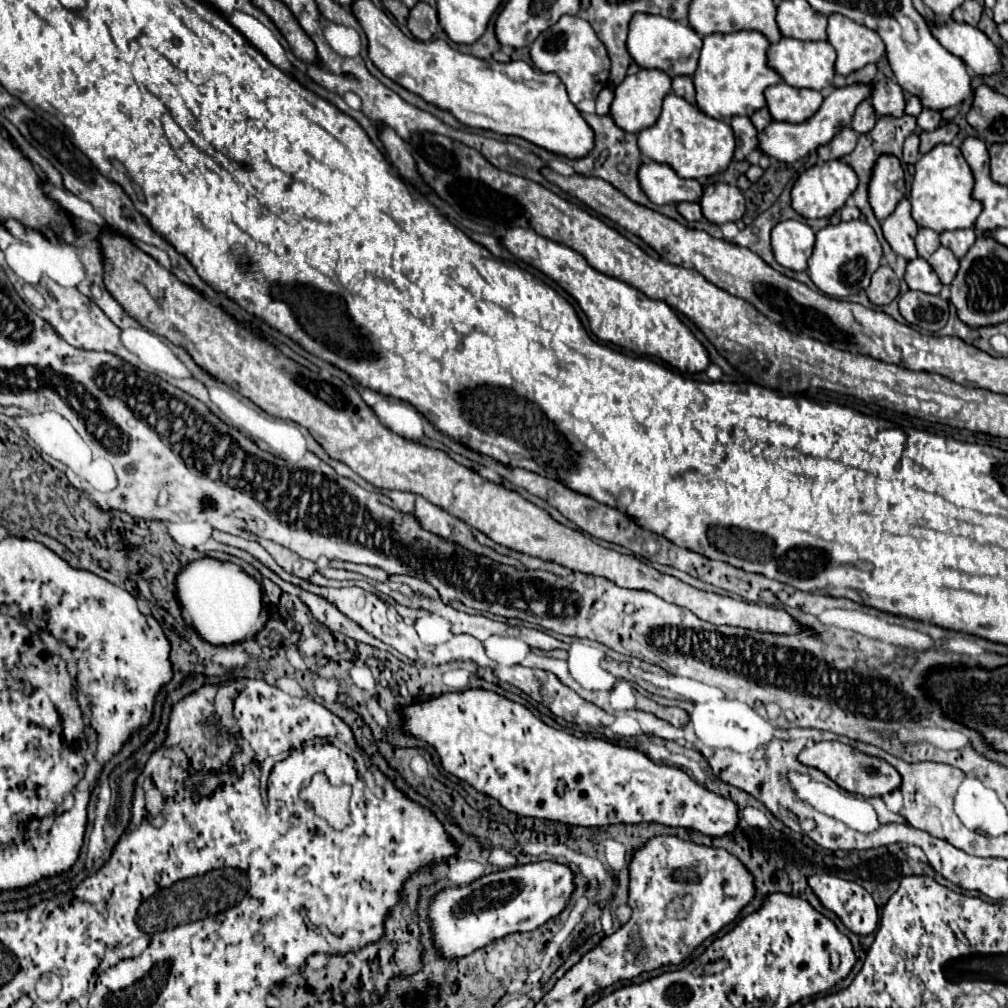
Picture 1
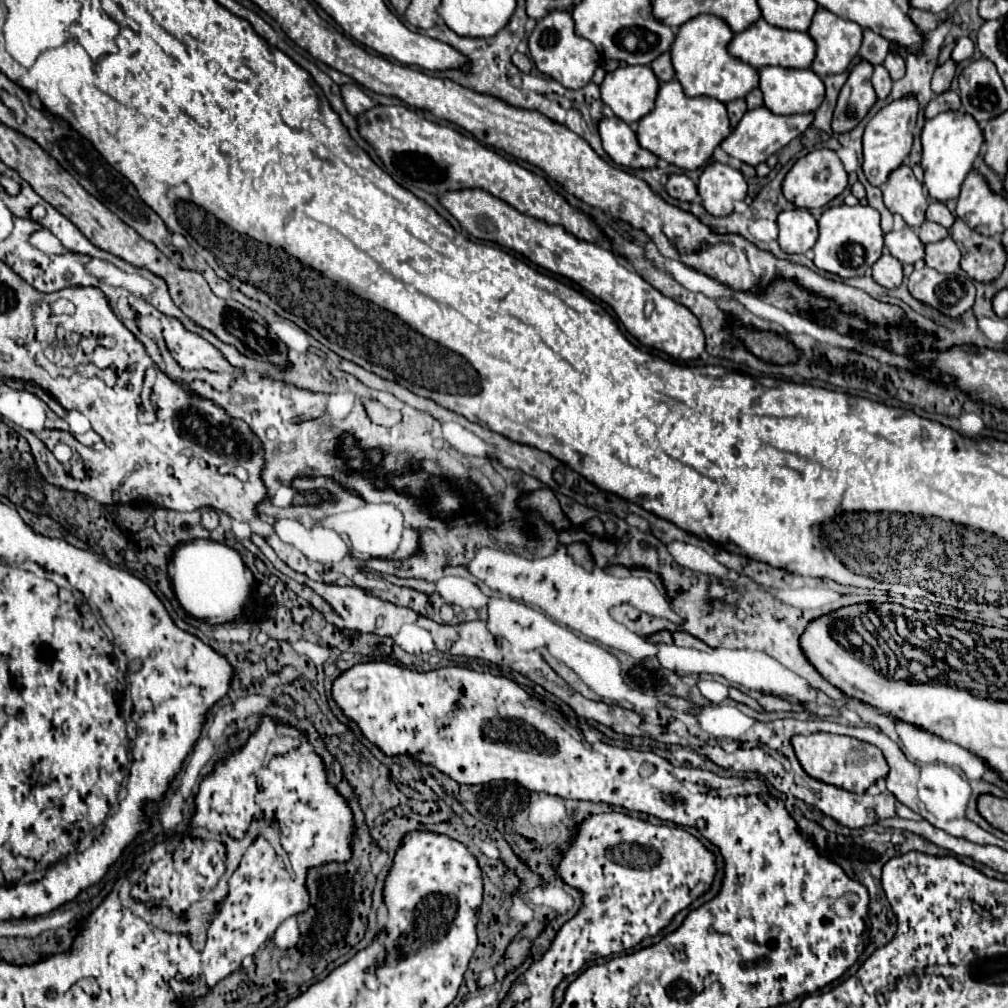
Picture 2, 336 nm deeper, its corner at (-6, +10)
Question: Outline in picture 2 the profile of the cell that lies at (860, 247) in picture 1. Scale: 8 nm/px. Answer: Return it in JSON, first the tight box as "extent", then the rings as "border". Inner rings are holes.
{"extent":[812,205,884,279],"border":[[[868,205],[830,207],[822,213],[818,221],[818,229],[820,229],[820,237],[812,251],[814,251],[814,265],[822,271],[834,273],[844,279],[860,277],[882,255],[884,233],[880,227],[880,213]]]}

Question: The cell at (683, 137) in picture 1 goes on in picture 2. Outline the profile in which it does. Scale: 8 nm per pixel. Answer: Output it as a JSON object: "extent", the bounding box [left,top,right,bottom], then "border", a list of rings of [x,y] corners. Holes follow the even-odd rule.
{"extent":[636,79,730,169],"border":[[[674,79],[660,87],[654,111],[640,119],[636,135],[640,145],[656,157],[682,169],[700,169],[710,161],[714,149],[730,135],[730,121],[724,103],[712,97],[688,97]]]}

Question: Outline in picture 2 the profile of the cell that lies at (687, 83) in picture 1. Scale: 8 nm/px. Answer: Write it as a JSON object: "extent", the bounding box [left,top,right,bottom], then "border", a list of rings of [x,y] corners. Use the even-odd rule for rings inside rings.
{"extent":[652,53,674,83],"border":[[[664,53],[660,55],[656,61],[652,61],[652,71],[656,73],[656,77],[666,83],[666,81],[672,81],[674,79],[674,67],[672,67],[672,59],[670,59],[670,53]]]}

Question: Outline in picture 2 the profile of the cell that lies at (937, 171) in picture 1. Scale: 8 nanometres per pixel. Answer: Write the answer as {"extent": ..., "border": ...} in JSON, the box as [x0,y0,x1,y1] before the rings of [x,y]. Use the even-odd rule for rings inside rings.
{"extent":[922,111,982,201],"border":[[[946,111],[940,113],[934,119],[928,119],[922,129],[922,169],[924,169],[924,185],[928,189],[928,195],[934,201],[948,201],[956,199],[960,195],[962,181],[966,173],[972,169],[974,159],[980,153],[982,147],[982,131],[974,117],[970,117],[964,111]]]}

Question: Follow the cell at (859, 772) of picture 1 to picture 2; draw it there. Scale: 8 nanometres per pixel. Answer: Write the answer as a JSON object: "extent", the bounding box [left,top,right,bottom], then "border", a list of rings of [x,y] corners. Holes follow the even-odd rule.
{"extent":[792,733,890,793],"border":[[[810,733],[810,735],[794,735],[792,747],[802,769],[824,783],[848,789],[852,793],[864,793],[870,785],[874,785],[880,777],[886,777],[890,767],[882,755],[882,751],[870,743],[858,741],[846,735],[832,733]]]}

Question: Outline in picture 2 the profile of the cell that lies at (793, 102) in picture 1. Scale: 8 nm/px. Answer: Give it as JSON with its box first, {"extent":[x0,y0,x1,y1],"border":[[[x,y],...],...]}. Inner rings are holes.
{"extent":[760,67,824,115],"border":[[[762,67],[760,69],[760,91],[764,93],[764,105],[776,115],[812,113],[824,101],[824,83],[812,69],[784,69],[784,67]]]}

